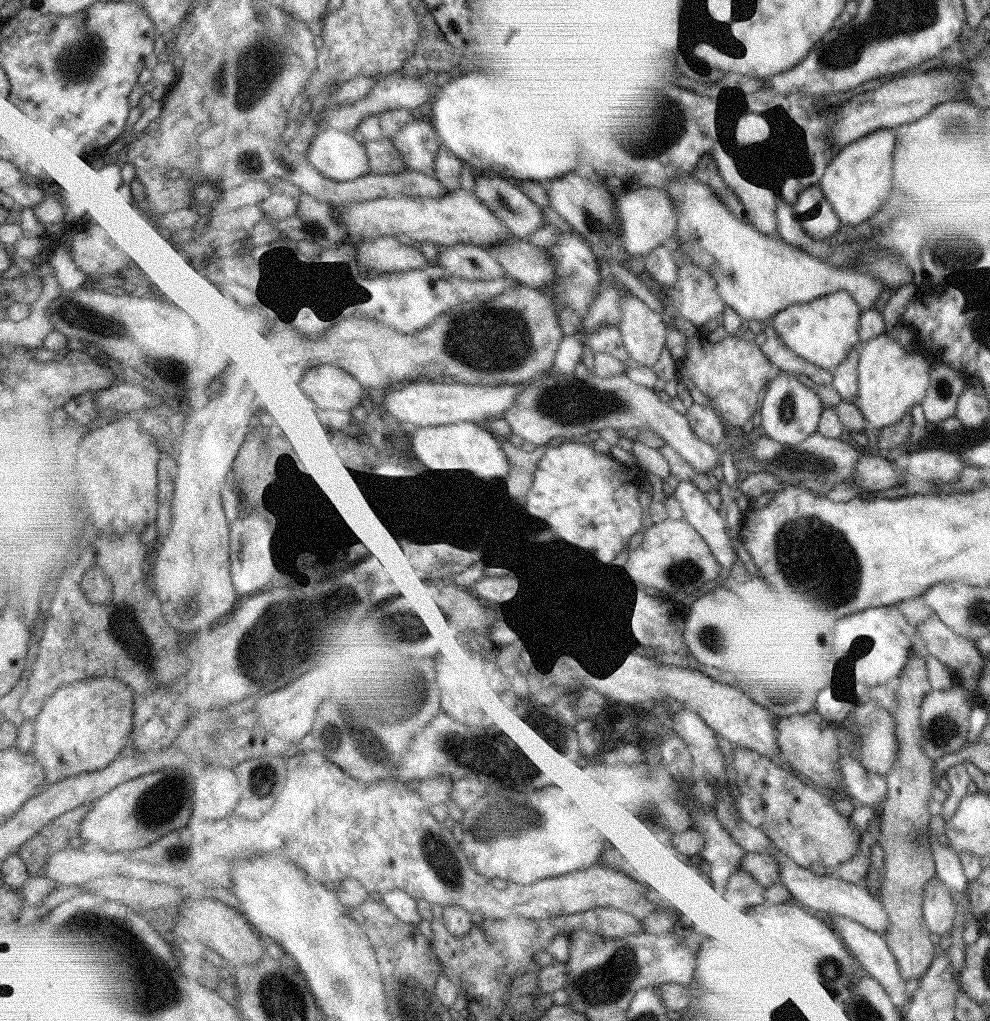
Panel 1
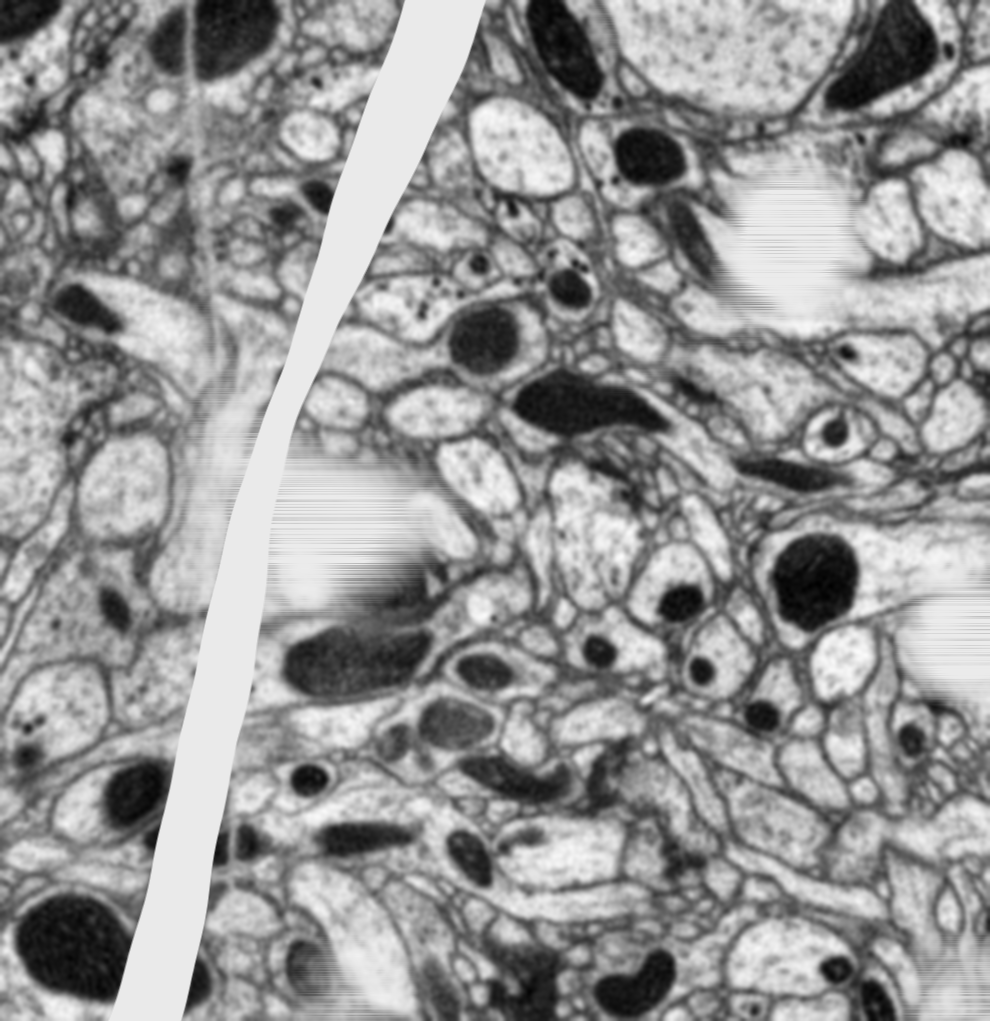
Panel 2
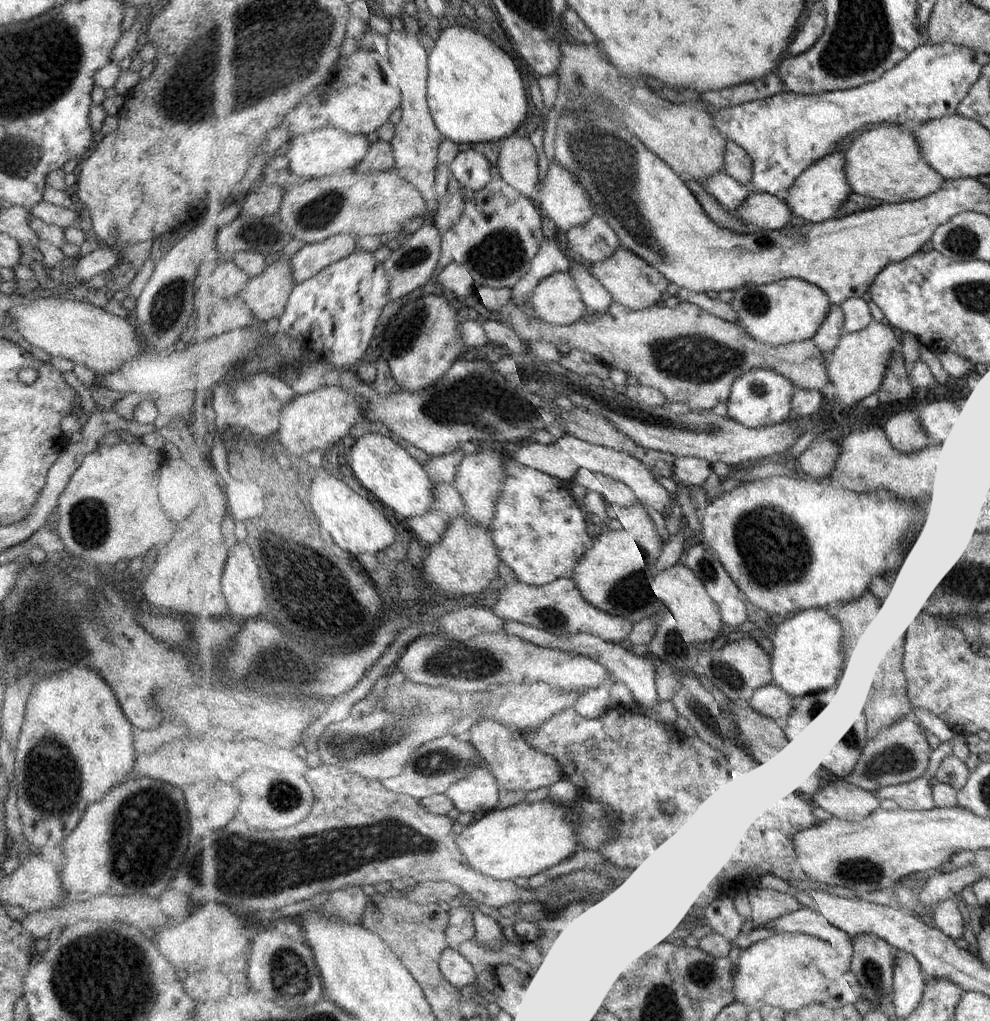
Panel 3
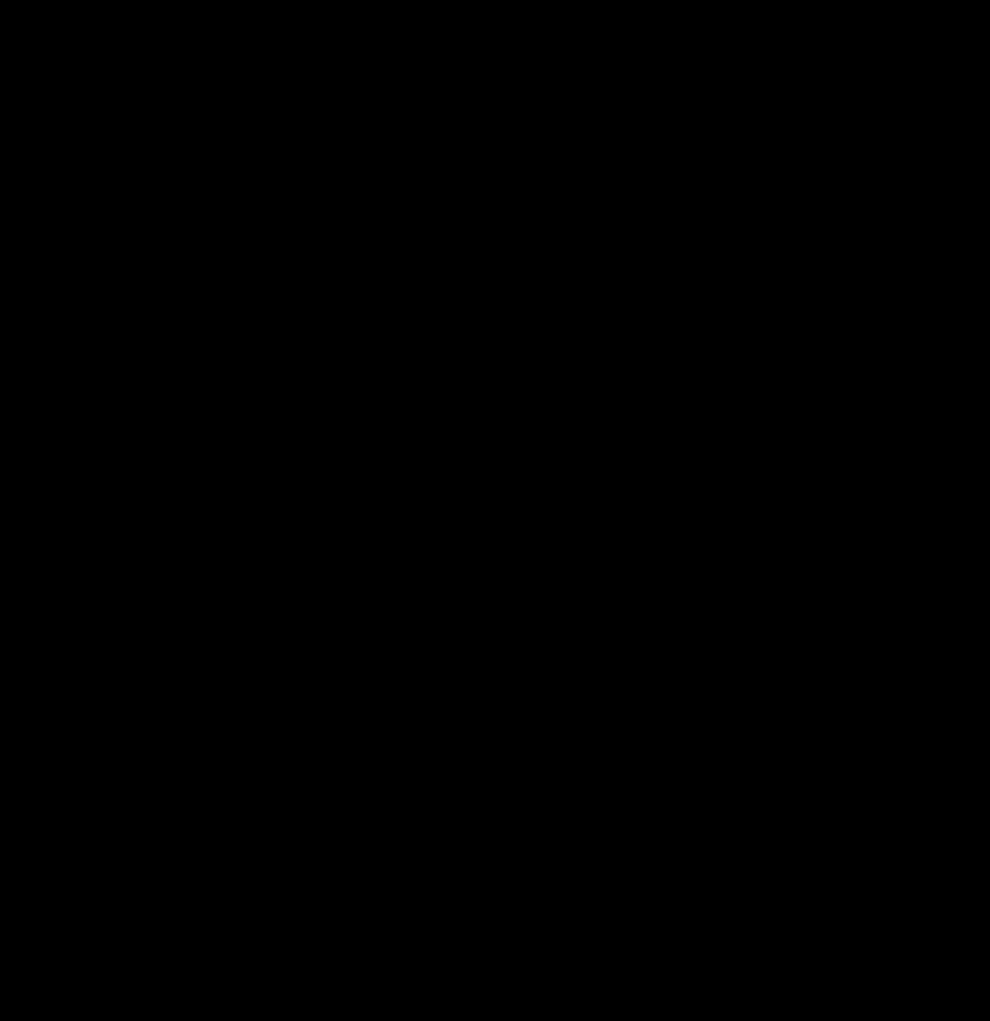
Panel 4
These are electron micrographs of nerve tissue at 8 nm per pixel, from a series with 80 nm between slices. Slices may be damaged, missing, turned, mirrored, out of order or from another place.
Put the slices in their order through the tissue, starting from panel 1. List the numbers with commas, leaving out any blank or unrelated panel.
1, 2, 3

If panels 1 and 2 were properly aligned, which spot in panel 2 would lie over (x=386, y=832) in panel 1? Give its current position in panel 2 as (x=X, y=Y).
(x=423, y=827)

